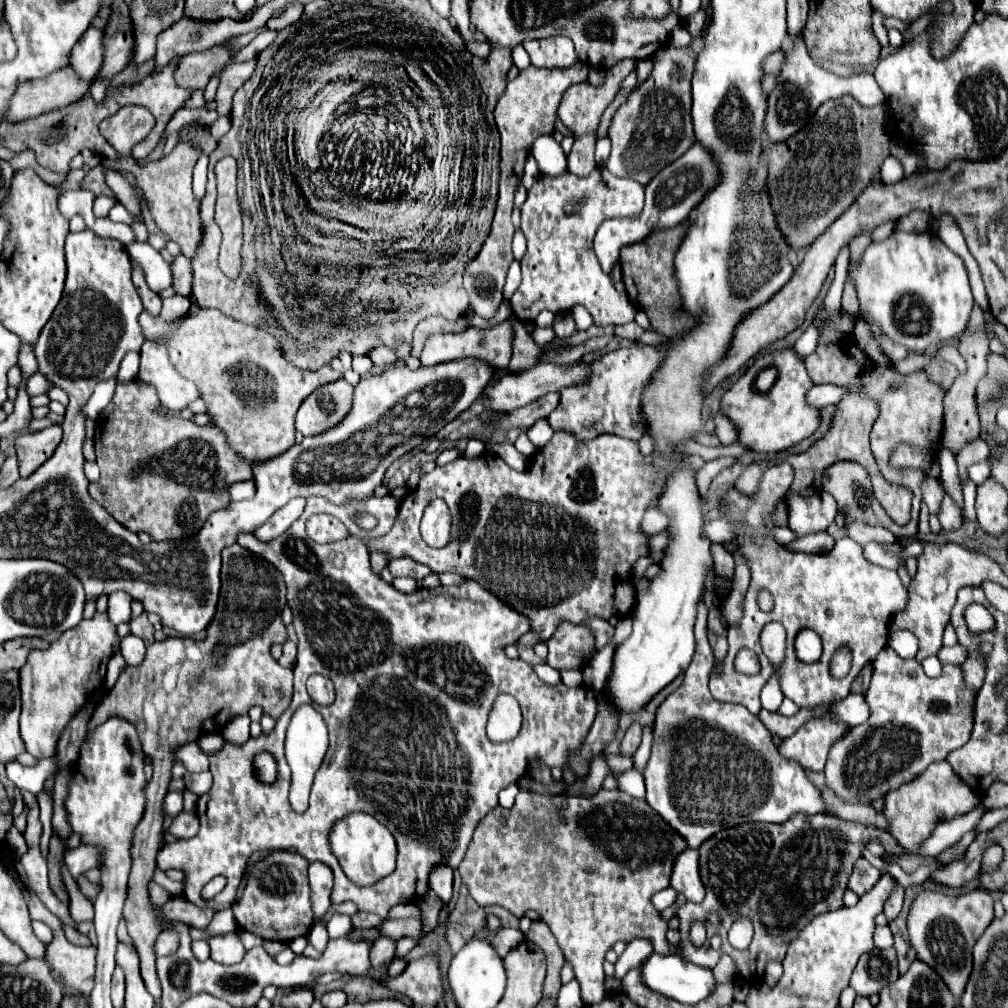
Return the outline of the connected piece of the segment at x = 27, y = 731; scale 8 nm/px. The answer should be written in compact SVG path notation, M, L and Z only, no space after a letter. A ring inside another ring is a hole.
M95 614L91 620L83 620L75 628L61 634L47 650L31 650L25 664L19 668L19 688L21 688L21 738L25 740L27 752L35 758L49 758L57 752L57 742L63 730L69 726L73 716L87 704L97 688L103 686L107 660L119 650L119 638L115 626L107 620L107 614Z

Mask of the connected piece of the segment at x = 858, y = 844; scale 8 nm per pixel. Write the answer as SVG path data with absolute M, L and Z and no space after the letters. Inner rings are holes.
M795 814L781 824L747 822L719 830L699 848L701 880L707 896L701 904L685 902L685 906L677 910L677 916L679 920L691 920L691 924L705 922L707 912L715 908L719 910L723 924L719 928L707 924L707 942L703 946L693 946L689 928L679 928L683 940L681 956L693 964L715 966L721 954L729 954L735 962L739 980L747 984L751 984L751 980L763 980L767 962L781 962L785 958L787 942L795 938L799 928L803 928L813 916L843 906L843 894L853 866L871 840L879 840L885 850L905 854L905 848L887 830L873 824L865 826L863 822L843 820L835 814ZM735 914L749 916L755 926L753 942L745 950L735 950L727 942L727 930L731 928ZM715 934L723 938L719 952L709 946L709 940Z

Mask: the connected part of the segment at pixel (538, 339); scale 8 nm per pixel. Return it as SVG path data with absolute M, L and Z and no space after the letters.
M535 326L533 332L531 332L531 338L535 340L535 344L547 346L547 344L551 344L555 340L555 334L553 334L553 328L539 328L539 326Z

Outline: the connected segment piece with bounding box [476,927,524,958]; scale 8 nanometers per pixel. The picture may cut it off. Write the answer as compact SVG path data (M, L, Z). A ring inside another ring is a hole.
M505 927L498 933L492 934L486 929L476 933L480 938L488 938L494 945L495 950L501 957L505 957L515 946L524 940L524 935L519 929Z

